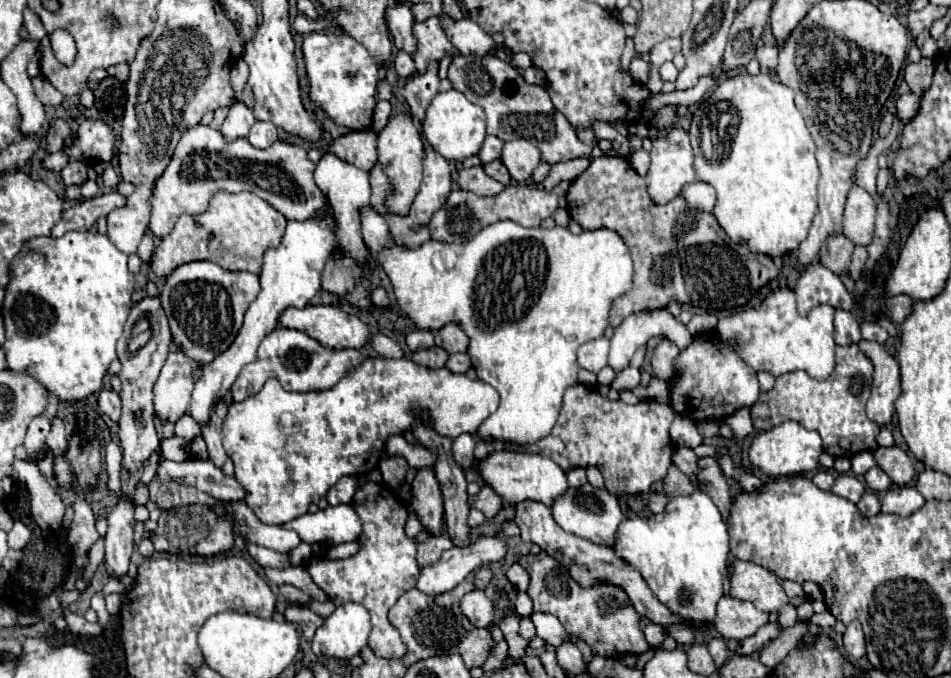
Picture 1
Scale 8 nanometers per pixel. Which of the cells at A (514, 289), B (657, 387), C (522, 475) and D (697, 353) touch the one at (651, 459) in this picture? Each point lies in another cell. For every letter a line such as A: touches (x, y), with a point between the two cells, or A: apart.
A: touches (540, 438)
B: touches (655, 401)
C: touches (530, 453)
D: touches (673, 409)

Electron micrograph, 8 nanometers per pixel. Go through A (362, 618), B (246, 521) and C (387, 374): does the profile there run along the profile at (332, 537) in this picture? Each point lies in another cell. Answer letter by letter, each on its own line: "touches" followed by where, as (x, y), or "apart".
A: apart
B: touches (295, 532)
C: touches (295, 517)

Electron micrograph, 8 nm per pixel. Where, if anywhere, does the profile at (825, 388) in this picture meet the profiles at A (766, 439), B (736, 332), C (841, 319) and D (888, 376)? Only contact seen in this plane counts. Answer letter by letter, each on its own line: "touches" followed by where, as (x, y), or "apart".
A: touches (799, 424)
B: touches (811, 376)
C: touches (847, 345)
D: touches (870, 386)

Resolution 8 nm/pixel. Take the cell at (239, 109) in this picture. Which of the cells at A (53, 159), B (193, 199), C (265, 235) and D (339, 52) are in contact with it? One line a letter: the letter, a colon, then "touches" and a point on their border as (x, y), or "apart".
A: apart
B: touches (230, 139)
C: apart
D: apart

